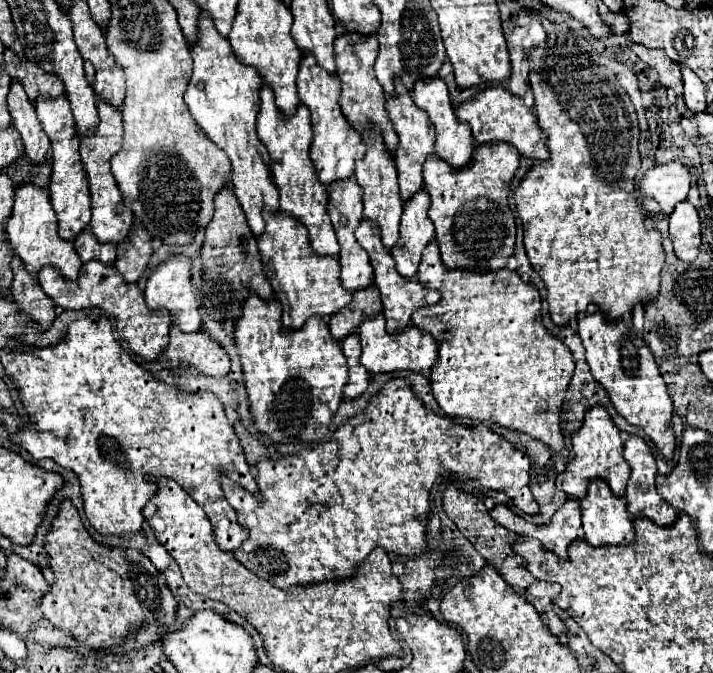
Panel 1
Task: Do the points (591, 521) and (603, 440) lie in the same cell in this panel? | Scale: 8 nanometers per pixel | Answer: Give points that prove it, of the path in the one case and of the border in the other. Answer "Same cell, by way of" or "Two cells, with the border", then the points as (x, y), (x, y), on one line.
Two cells, with the border (579, 501), (586, 497), (587, 483), (596, 478), (606, 481), (615, 497), (624, 497)

